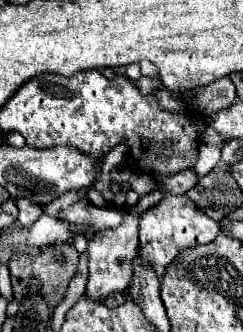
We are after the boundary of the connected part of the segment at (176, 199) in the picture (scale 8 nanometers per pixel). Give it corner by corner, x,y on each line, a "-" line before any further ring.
165,193
157,205
141,213
141,235
139,235
141,251
139,253
141,253
143,263
151,265
157,277
163,277
165,269
183,249
193,247
193,245
211,243
217,239
219,231
221,231
219,225
211,217
207,217
193,199
189,199
187,195

